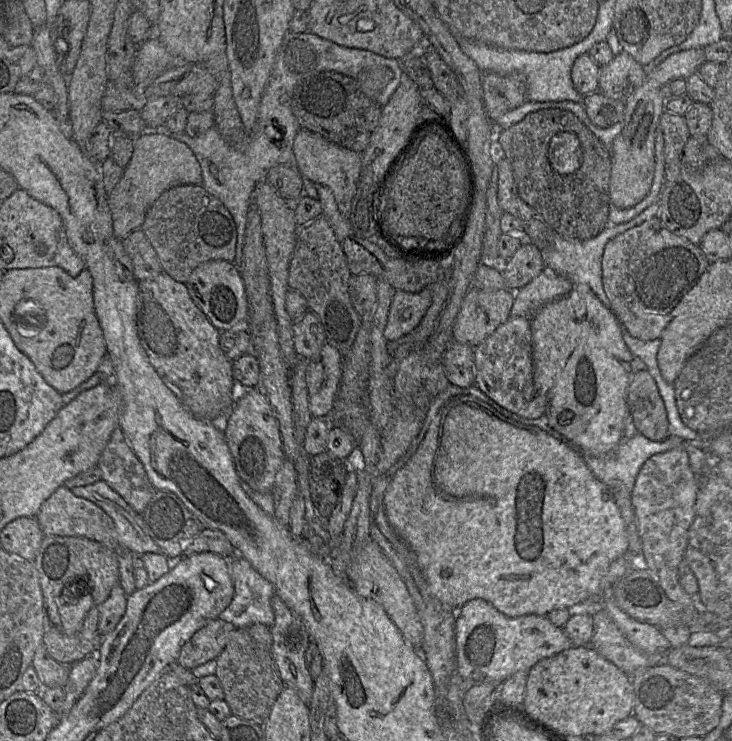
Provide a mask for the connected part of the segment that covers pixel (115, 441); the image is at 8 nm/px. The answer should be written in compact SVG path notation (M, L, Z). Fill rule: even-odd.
M120 427L111 434L97 466L101 470L101 479L142 514L156 489Z

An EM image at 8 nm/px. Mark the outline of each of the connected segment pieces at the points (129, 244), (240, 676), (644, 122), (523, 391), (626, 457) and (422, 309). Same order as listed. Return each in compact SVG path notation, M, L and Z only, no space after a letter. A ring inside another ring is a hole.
M140 228L124 237L122 244L131 259L137 280L153 279L163 271L153 246Z
M237 628L228 637L225 648L215 659L215 676L221 683L224 701L234 716L263 725L279 694L286 686L272 658L272 654L246 630Z
M642 83L625 100L624 127L611 147L610 200L619 209L637 205L648 194L655 172L655 138L665 100L661 87Z
M510 317L473 349L475 386L507 410L537 419L544 415L545 400L537 394L534 384L530 319Z
M637 432L632 438L623 438L623 440L611 452L605 456L593 456L582 454L585 462L595 478L604 483L612 492L614 490L626 489L631 493L637 475L645 461L654 454L683 446L684 440L677 436L668 436L663 441L652 441Z
M430 288L417 293L395 290L383 333L386 341L395 341L413 331L425 316L431 301Z

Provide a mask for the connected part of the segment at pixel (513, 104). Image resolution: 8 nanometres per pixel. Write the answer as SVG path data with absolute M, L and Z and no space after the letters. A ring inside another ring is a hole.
M483 73L482 89L485 110L494 126L499 117L527 101L527 85L523 77Z

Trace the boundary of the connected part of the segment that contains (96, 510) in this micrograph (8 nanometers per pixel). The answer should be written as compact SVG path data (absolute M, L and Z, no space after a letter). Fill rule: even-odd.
M64 485L45 500L35 516L45 536L85 537L115 551L119 546L112 519L93 502L75 496Z

